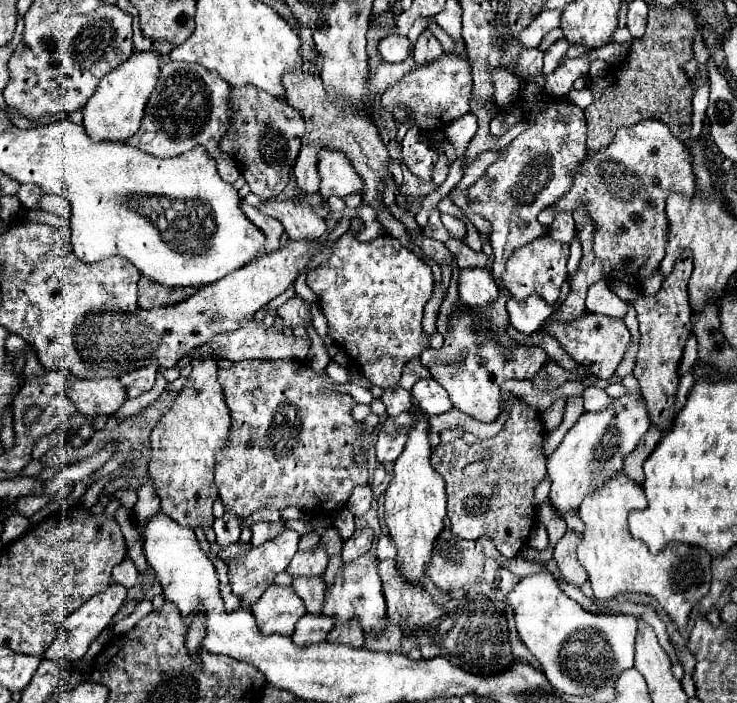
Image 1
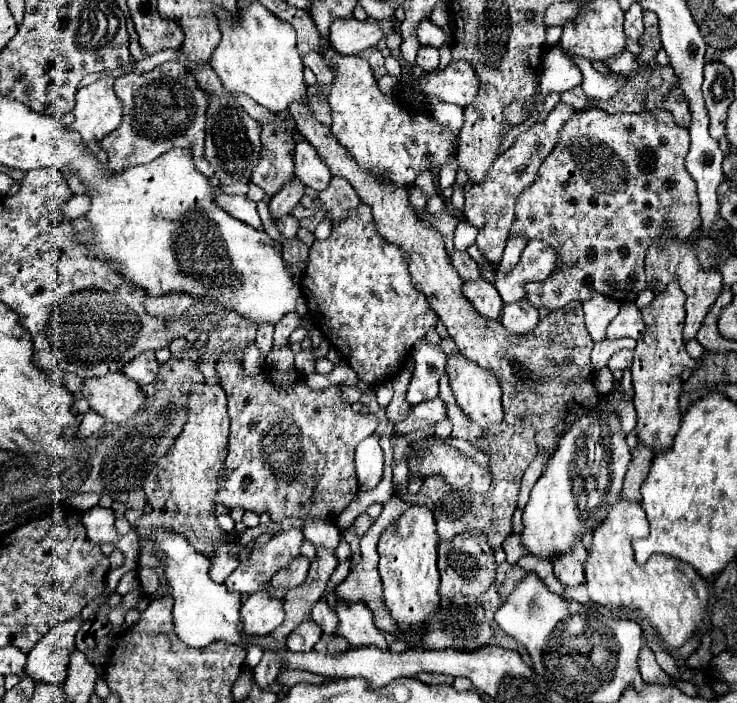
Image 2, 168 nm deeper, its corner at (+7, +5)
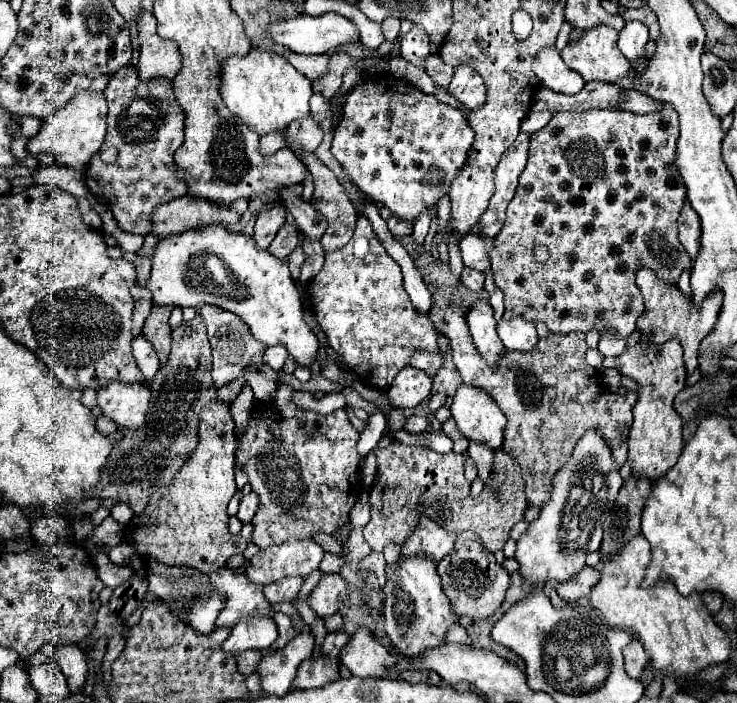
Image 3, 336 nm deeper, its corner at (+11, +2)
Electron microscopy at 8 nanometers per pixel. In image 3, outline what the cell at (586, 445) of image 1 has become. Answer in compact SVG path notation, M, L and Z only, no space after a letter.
M588 431L578 441L566 467L556 473L552 497L542 507L540 517L530 523L528 531L518 541L516 561L520 563L520 575L524 575L528 583L546 583L550 579L564 583L574 579L584 567L586 553L598 551L602 525L620 487L622 477L614 469L606 441L596 431Z

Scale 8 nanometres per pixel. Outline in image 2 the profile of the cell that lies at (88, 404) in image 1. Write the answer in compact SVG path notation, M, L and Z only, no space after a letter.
M110 372L102 378L84 380L80 398L88 400L94 412L112 422L132 418L144 402L140 386L122 372Z

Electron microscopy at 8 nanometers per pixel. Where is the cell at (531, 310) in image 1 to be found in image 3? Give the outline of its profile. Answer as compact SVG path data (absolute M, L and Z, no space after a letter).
M522 317L502 319L498 323L498 337L502 339L502 343L508 351L520 351L520 353L534 351L536 343L538 343L534 323L522 319Z

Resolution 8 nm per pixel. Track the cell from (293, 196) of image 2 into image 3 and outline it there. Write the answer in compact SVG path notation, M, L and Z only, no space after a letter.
M276 203L272 209L260 213L256 217L256 225L254 225L254 243L260 249L268 249L268 245L272 243L272 239L276 237L278 229L284 225L284 207L280 203Z

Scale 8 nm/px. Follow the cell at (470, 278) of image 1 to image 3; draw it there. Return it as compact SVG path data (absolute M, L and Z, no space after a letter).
M480 299L474 303L474 307L468 311L468 327L470 335L474 339L474 345L484 361L488 361L490 367L496 367L500 363L500 357L504 355L504 345L498 339L496 333L496 321L494 311L486 299Z

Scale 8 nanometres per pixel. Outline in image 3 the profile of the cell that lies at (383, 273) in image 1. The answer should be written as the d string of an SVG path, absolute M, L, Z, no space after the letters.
M358 217L354 235L348 245L344 245L338 251L326 253L324 267L310 281L310 299L314 305L314 317L324 329L328 345L338 353L338 357L344 359L348 369L354 371L360 377L360 381L368 387L388 391L394 377L400 373L400 369L410 361L410 357L416 351L440 353L436 343L438 335L434 331L434 323L412 307L410 297L404 289L400 265L388 255L388 251L376 237L366 217Z

